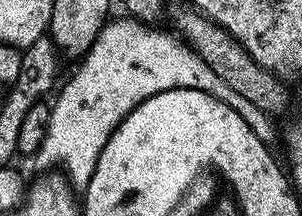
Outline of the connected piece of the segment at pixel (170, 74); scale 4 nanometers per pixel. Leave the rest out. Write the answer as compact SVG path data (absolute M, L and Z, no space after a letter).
M136 19L124 20L110 20L101 28L93 46L80 58L77 74L66 83L61 94L56 94L57 102L51 105L43 158L49 165L65 168L64 176L74 190L84 191L88 187L107 139L111 139L125 116L139 103L163 91L198 89L209 93L238 112L261 142L270 147L275 145L277 133L272 118L215 75L191 48L153 29L157 27L152 24Z

